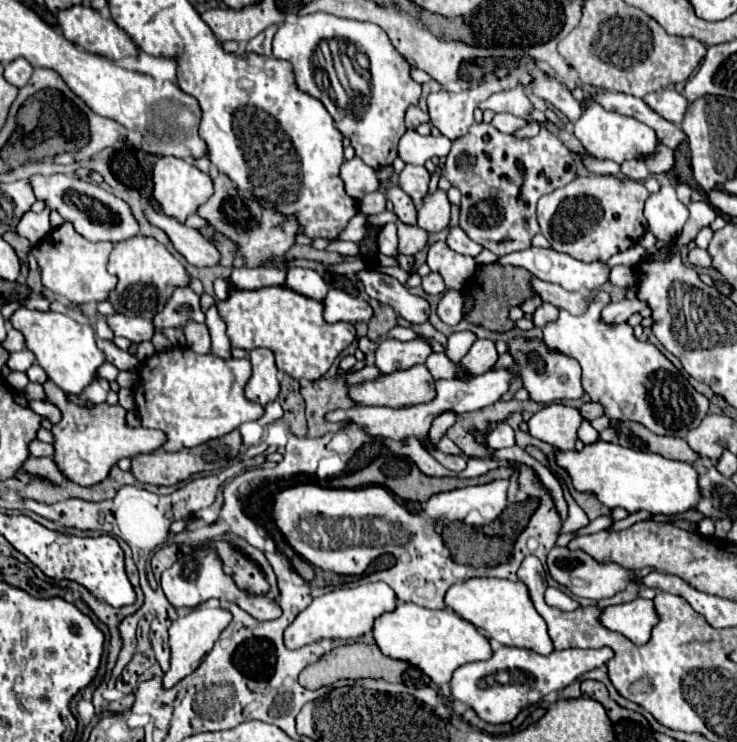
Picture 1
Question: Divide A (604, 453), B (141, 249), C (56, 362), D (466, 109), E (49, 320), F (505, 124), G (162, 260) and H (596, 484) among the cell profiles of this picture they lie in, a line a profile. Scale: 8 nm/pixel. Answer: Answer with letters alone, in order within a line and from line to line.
A H
B G
C E
D
F

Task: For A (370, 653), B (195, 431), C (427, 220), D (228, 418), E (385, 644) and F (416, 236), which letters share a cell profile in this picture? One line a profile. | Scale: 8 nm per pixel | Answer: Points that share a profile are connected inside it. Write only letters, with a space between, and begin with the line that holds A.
A
B D
C
E
F

